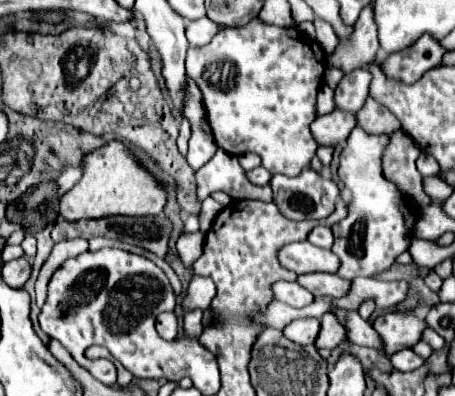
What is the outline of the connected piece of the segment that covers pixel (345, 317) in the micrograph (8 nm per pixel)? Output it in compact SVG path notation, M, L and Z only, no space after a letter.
M333 307L329 313L335 315L337 321L345 327L347 339L351 343L359 343L359 345L365 345L365 347L381 349L379 335L375 333L375 329L371 327L369 321L361 319L361 315L357 311L347 311L347 309L341 309L341 307Z

